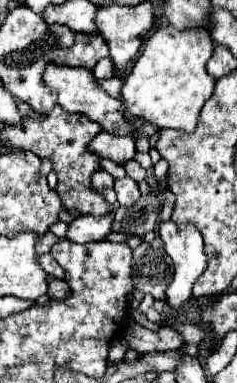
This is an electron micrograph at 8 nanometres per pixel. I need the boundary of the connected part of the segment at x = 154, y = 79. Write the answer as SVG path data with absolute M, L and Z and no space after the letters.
M173 25L167 27L159 27L145 43L141 57L137 59L137 63L133 65L129 77L125 79L123 85L123 99L125 99L125 107L131 115L141 117L147 123L157 125L159 129L171 127L171 129L183 129L183 131L193 131L197 127L197 117L199 111L203 107L203 103L211 97L213 87L215 87L215 79L211 75L207 75L205 65L213 55L213 41L207 29L175 29Z

